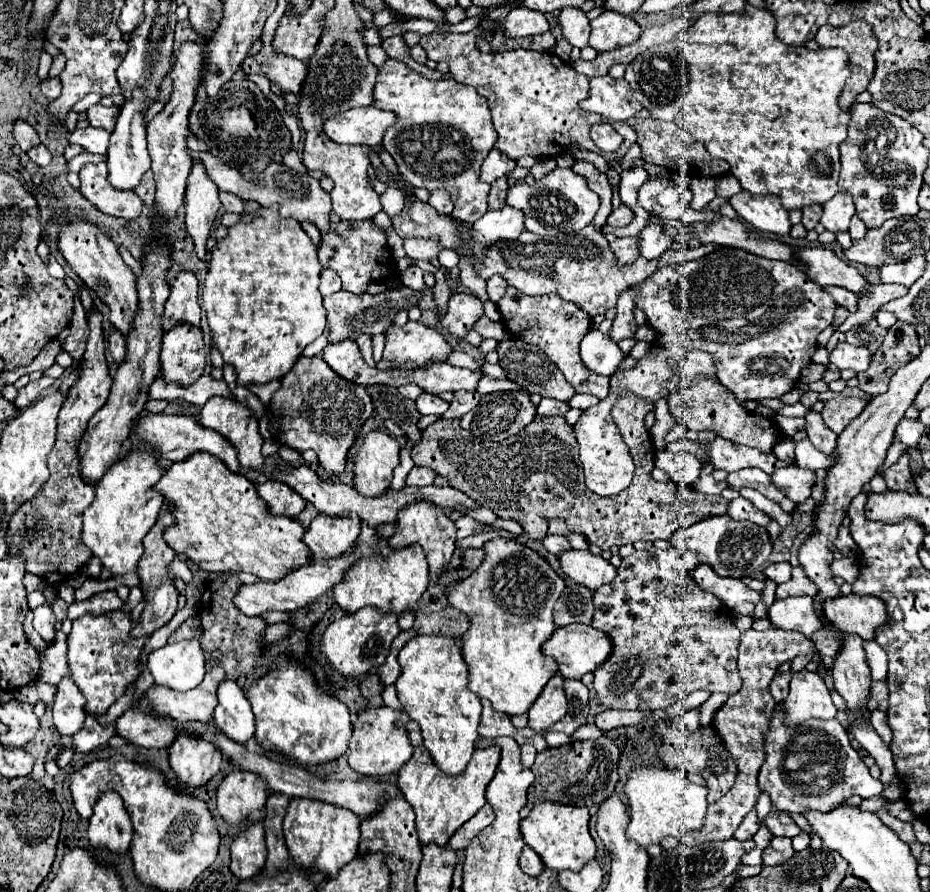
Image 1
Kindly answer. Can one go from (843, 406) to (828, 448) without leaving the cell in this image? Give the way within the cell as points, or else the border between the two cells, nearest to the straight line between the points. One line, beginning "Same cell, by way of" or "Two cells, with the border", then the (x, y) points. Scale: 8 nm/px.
Two cells, with the border (821, 413), (824, 423), (834, 433), (837, 433), (838, 435)

